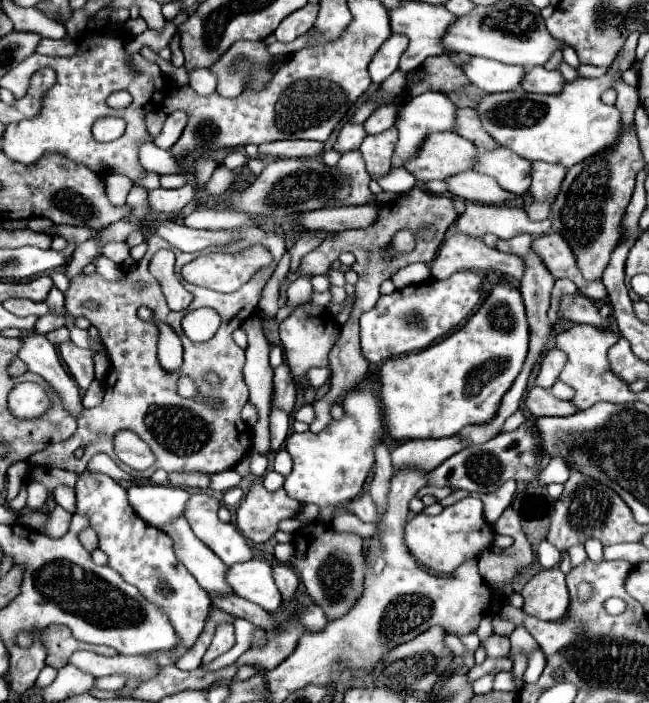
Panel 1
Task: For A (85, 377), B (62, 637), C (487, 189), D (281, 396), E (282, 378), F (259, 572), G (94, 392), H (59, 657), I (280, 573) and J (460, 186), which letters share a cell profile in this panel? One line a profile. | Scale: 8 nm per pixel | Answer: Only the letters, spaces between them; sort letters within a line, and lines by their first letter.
A
B H
C J
D E
F
G
I

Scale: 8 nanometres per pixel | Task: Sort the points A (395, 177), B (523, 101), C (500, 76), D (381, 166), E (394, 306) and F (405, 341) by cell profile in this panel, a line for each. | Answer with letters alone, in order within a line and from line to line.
A
B
C
D
E F

